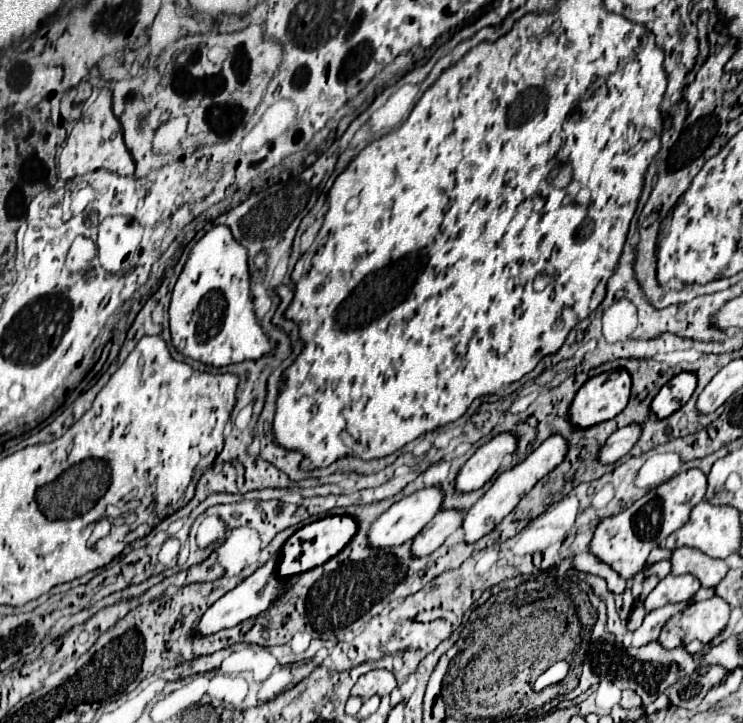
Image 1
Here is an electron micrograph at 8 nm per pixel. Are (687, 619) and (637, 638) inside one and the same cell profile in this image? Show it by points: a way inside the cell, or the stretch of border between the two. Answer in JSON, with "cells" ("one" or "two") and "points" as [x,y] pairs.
{"cells":"two","points":[[658,639],[660,637],[664,624],[666,624],[666,622],[673,615],[679,614],[682,610],[688,608],[688,606],[694,604]]}

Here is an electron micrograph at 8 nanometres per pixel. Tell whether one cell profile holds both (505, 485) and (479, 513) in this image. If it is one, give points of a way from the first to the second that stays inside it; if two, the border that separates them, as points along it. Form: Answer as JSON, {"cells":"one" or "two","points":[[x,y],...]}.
{"cells":"one","points":[[494,501]]}

